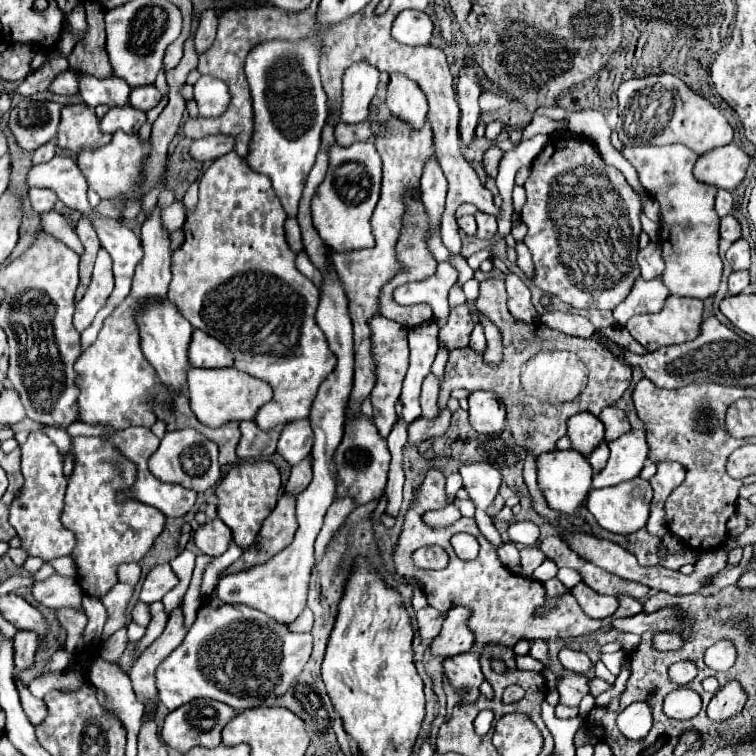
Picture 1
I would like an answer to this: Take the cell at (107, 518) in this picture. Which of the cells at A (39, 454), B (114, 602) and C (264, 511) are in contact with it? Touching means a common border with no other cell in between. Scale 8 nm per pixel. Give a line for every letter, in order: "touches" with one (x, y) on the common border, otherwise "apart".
A: touches (61, 518)
B: touches (109, 590)
C: apart

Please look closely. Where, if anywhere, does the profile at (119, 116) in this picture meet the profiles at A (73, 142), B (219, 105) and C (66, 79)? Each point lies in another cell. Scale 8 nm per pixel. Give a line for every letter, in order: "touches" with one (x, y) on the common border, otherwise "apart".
A: touches (101, 130)
B: apart
C: apart

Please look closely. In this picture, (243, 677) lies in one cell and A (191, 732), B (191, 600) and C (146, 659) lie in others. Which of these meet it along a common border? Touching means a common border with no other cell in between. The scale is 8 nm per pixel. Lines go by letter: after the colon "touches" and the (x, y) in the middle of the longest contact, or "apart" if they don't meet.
A: touches (211, 699)
B: touches (195, 617)
C: touches (162, 661)

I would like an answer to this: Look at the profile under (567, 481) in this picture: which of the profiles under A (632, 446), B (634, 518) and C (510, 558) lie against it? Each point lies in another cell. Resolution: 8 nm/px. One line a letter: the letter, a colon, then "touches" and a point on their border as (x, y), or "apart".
A: touches (591, 481)
B: touches (587, 496)
C: apart

